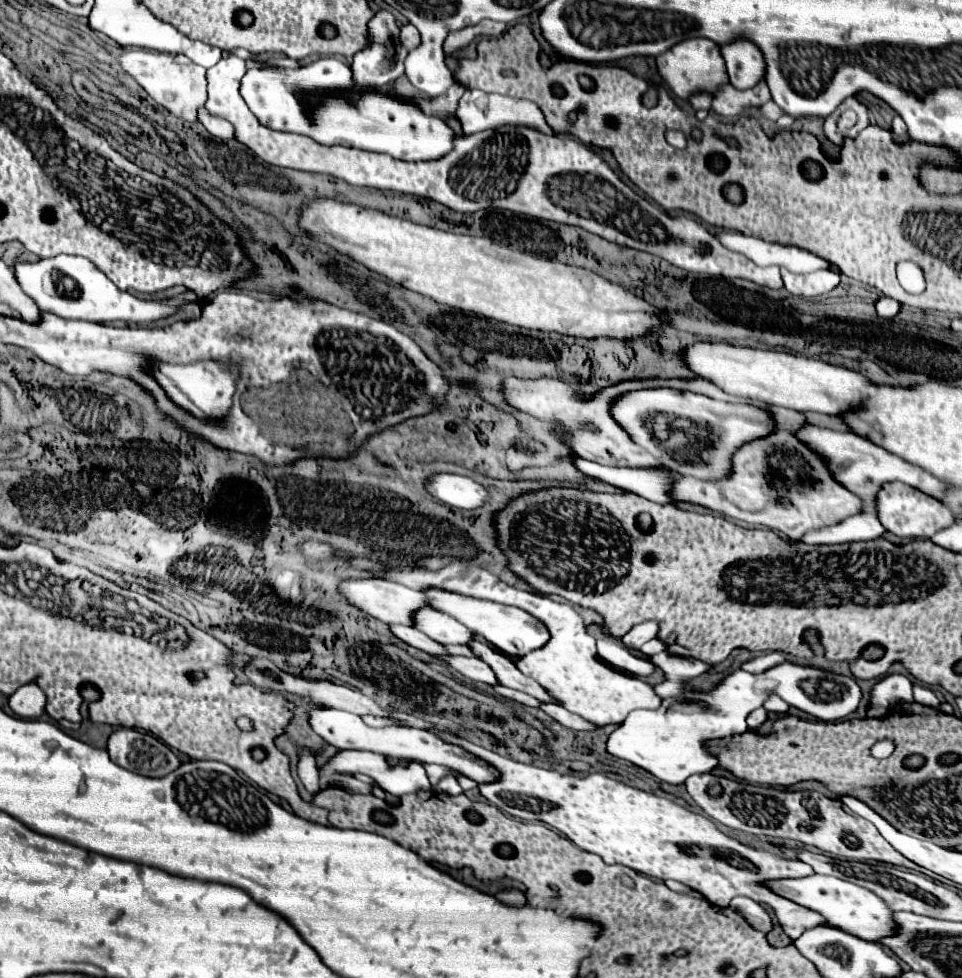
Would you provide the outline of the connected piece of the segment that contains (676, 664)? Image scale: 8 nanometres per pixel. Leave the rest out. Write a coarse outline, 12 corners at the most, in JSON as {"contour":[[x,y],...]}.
{"contour":[[653,655],[665,673],[655,687],[659,697],[681,695],[685,681],[711,669],[703,661]]}

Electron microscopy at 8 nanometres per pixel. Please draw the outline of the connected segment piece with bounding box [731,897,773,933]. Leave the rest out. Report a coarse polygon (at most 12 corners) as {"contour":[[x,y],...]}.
{"contour":[[735,897],[731,907],[753,929],[773,929],[769,913],[749,897]]}

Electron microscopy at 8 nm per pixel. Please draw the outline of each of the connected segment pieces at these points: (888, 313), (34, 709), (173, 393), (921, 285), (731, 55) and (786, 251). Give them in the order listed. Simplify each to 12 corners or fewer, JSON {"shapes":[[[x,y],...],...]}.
{"shapes":[[[881,297],[877,313],[881,317],[895,317],[901,303]],[[35,683],[9,697],[19,717],[37,719],[45,711],[45,693]],[[149,357],[167,399],[199,421],[229,415],[241,365]],[[911,261],[897,265],[897,279],[907,293],[925,291],[925,275]],[[749,39],[721,47],[729,81],[749,89],[765,75],[765,57]],[[735,231],[715,235],[721,245],[759,267],[777,265],[791,273],[829,267],[799,247],[767,243]]]}

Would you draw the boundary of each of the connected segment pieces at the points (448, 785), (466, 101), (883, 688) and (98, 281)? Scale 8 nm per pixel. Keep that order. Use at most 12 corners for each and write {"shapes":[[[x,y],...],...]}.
{"shapes":[[[443,777],[433,791],[461,795],[457,777]],[[479,89],[459,99],[467,135],[501,125],[529,125],[547,135],[539,107]],[[901,673],[883,677],[871,693],[887,709],[911,703],[911,681]],[[85,257],[17,263],[43,313],[151,323],[197,301],[143,301]]]}

